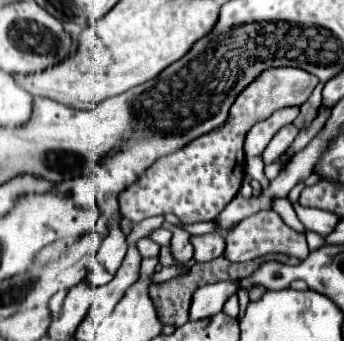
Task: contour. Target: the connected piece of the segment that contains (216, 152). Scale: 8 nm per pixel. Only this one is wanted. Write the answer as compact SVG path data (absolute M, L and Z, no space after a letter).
M268 68L256 80L252 80L234 100L228 120L214 128L212 132L200 136L190 146L180 148L170 156L156 160L140 178L138 184L132 184L120 196L122 216L140 222L148 216L158 214L176 214L184 224L214 220L224 206L238 194L244 180L244 154L242 144L248 130L272 116L274 110L288 106L302 106L312 90L316 88L318 78L310 76L300 68Z

